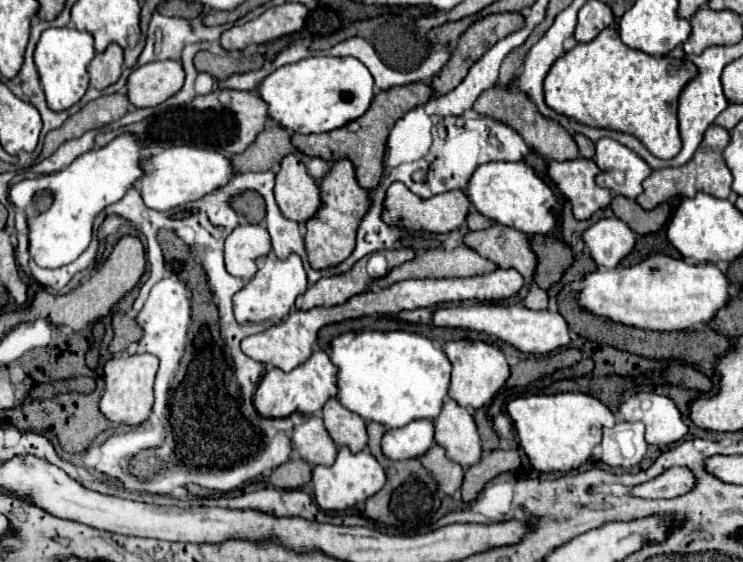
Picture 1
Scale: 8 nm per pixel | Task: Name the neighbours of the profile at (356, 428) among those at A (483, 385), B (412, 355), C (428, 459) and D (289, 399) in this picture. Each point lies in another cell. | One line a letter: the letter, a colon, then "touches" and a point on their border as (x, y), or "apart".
A: apart
B: touches (350, 410)
C: apart
D: touches (326, 402)

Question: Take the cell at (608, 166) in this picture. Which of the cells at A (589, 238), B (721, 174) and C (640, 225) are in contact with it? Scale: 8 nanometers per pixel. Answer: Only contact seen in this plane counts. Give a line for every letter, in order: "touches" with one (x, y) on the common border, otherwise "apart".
A: apart
B: touches (642, 183)
C: touches (624, 196)

